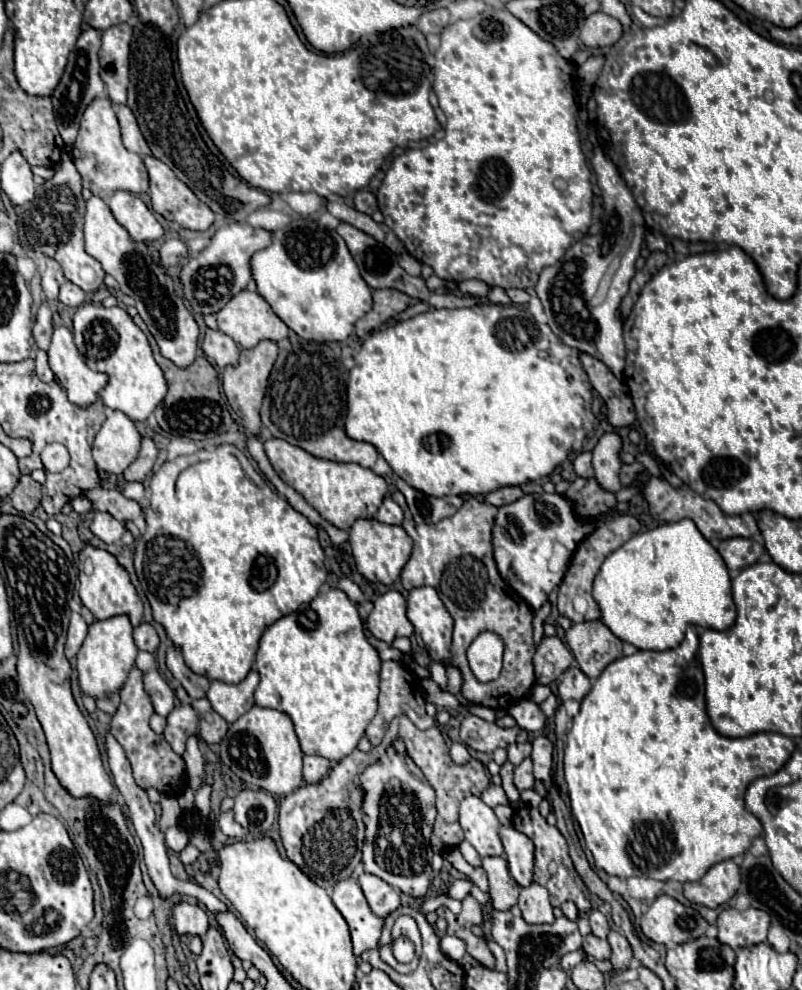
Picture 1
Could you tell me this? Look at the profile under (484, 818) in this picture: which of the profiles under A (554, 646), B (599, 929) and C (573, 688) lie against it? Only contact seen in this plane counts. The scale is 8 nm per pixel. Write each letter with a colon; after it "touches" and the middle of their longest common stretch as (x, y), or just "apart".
A: apart
B: apart
C: apart

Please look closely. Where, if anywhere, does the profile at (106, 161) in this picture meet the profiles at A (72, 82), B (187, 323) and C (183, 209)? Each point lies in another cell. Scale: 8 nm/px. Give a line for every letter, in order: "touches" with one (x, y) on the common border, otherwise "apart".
A: touches (82, 115)
B: touches (100, 197)
C: touches (147, 173)

